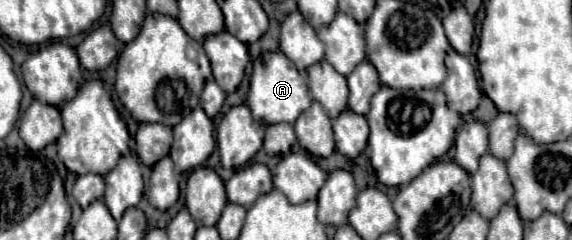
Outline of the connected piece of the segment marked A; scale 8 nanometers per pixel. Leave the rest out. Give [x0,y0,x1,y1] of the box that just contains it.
[246,51,312,125]

